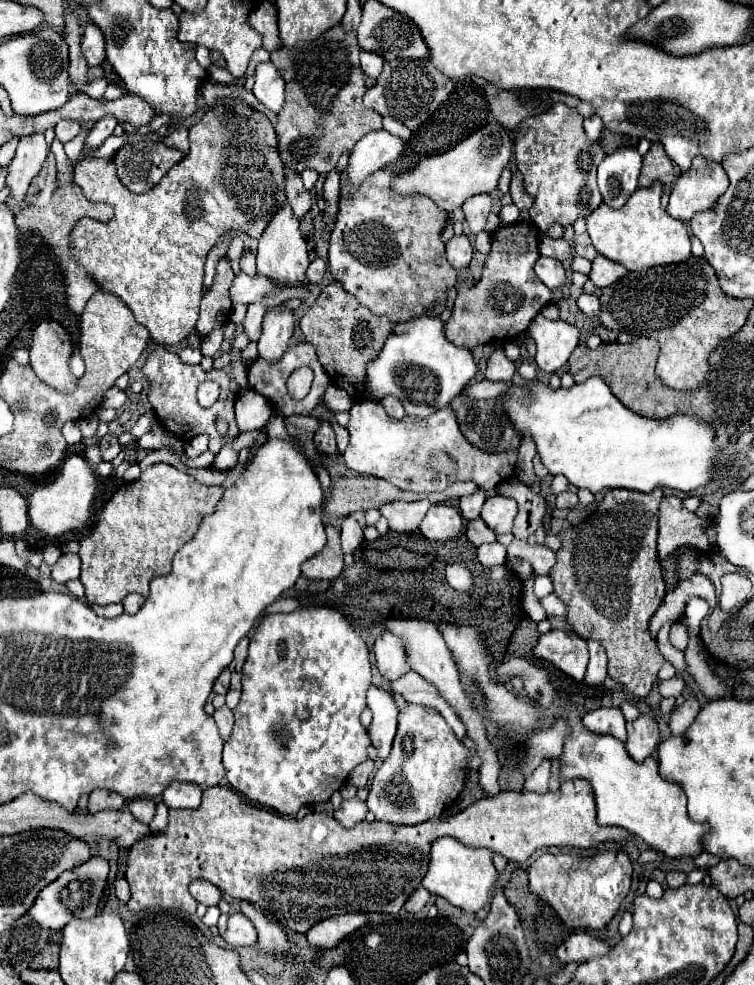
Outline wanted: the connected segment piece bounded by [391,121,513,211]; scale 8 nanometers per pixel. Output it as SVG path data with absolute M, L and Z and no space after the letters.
M495 121L487 123L485 127L471 133L467 139L457 143L455 147L423 157L413 169L395 175L391 187L399 195L425 195L431 197L441 209L455 211L459 209L469 197L477 193L491 193L497 189L499 175L503 167L511 161L513 155L513 139L507 135L507 129Z

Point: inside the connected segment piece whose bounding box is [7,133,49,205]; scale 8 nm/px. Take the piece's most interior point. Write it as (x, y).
(32, 151)

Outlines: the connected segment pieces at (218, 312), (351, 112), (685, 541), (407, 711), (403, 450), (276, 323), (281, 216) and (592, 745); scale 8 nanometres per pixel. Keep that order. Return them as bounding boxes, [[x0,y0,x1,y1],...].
[[197,259,233,337],[271,25,383,175],[657,495,715,557],[367,703,471,825],[345,401,517,489],[257,307,293,363],[257,205,309,287],[553,705,707,857]]

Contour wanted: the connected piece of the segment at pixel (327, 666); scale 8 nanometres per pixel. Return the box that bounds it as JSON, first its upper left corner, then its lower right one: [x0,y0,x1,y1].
[223,607,371,815]

